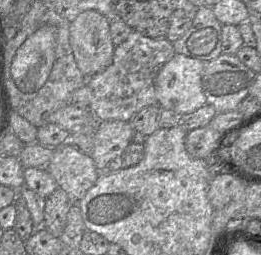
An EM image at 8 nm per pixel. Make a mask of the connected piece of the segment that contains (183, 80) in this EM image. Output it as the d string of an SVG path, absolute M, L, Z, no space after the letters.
M175 53L155 79L157 104L181 115L204 106L207 103L202 87L204 68L204 61Z

